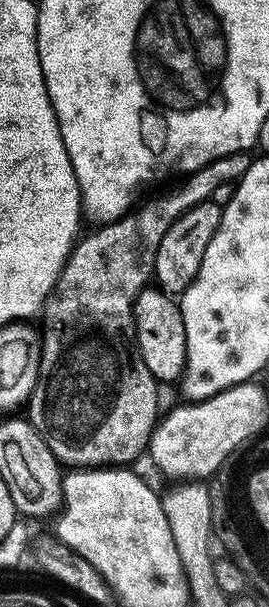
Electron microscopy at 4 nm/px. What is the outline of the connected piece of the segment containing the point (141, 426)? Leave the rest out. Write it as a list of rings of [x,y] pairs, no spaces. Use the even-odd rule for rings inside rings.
[[[245,152],[233,153],[227,157],[216,159],[212,163],[208,163],[203,169],[197,169],[195,173],[189,174],[185,178],[186,181],[182,185],[182,189],[178,189],[175,193],[166,193],[163,197],[154,197],[142,210],[131,211],[118,221],[108,221],[97,226],[95,233],[90,234],[75,244],[70,251],[70,258],[66,260],[66,265],[62,268],[62,274],[58,276],[58,283],[54,290],[50,292],[46,299],[46,304],[42,306],[40,314],[41,339],[42,339],[42,358],[40,359],[40,367],[38,368],[38,382],[30,395],[28,402],[28,420],[33,425],[34,430],[44,439],[44,443],[48,443],[48,447],[52,451],[52,455],[56,455],[56,459],[63,466],[73,467],[75,470],[97,469],[99,467],[126,467],[134,461],[138,456],[147,452],[150,436],[154,433],[154,427],[160,420],[160,412],[158,413],[158,389],[159,382],[155,381],[152,371],[148,371],[148,367],[144,367],[144,359],[138,353],[138,346],[134,339],[134,301],[143,289],[151,284],[154,276],[154,264],[156,263],[156,251],[160,247],[160,239],[164,235],[164,231],[168,231],[168,227],[173,221],[184,211],[188,211],[193,205],[198,205],[201,201],[209,201],[213,198],[216,187],[220,187],[220,183],[229,181],[237,182],[248,171],[251,158]]]

